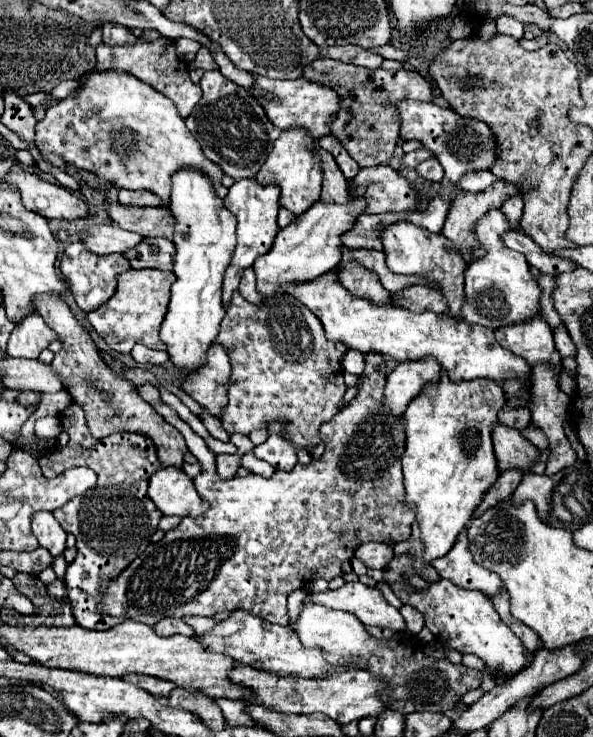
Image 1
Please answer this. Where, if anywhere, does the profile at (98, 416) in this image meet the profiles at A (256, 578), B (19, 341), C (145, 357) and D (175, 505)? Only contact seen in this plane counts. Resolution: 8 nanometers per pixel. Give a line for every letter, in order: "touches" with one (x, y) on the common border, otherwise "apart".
A: touches (162, 416)
B: touches (48, 325)
C: apart
D: touches (172, 465)

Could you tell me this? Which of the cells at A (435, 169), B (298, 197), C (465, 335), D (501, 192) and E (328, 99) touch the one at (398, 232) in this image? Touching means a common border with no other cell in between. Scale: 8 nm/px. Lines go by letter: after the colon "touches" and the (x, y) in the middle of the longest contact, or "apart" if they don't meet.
A: apart
B: apart
C: touches (453, 316)
D: touches (450, 243)
E: apart

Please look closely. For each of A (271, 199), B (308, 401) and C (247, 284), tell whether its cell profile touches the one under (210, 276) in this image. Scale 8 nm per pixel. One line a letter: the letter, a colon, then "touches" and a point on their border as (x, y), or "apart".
A: touches (232, 253)
B: touches (219, 326)
C: apart

